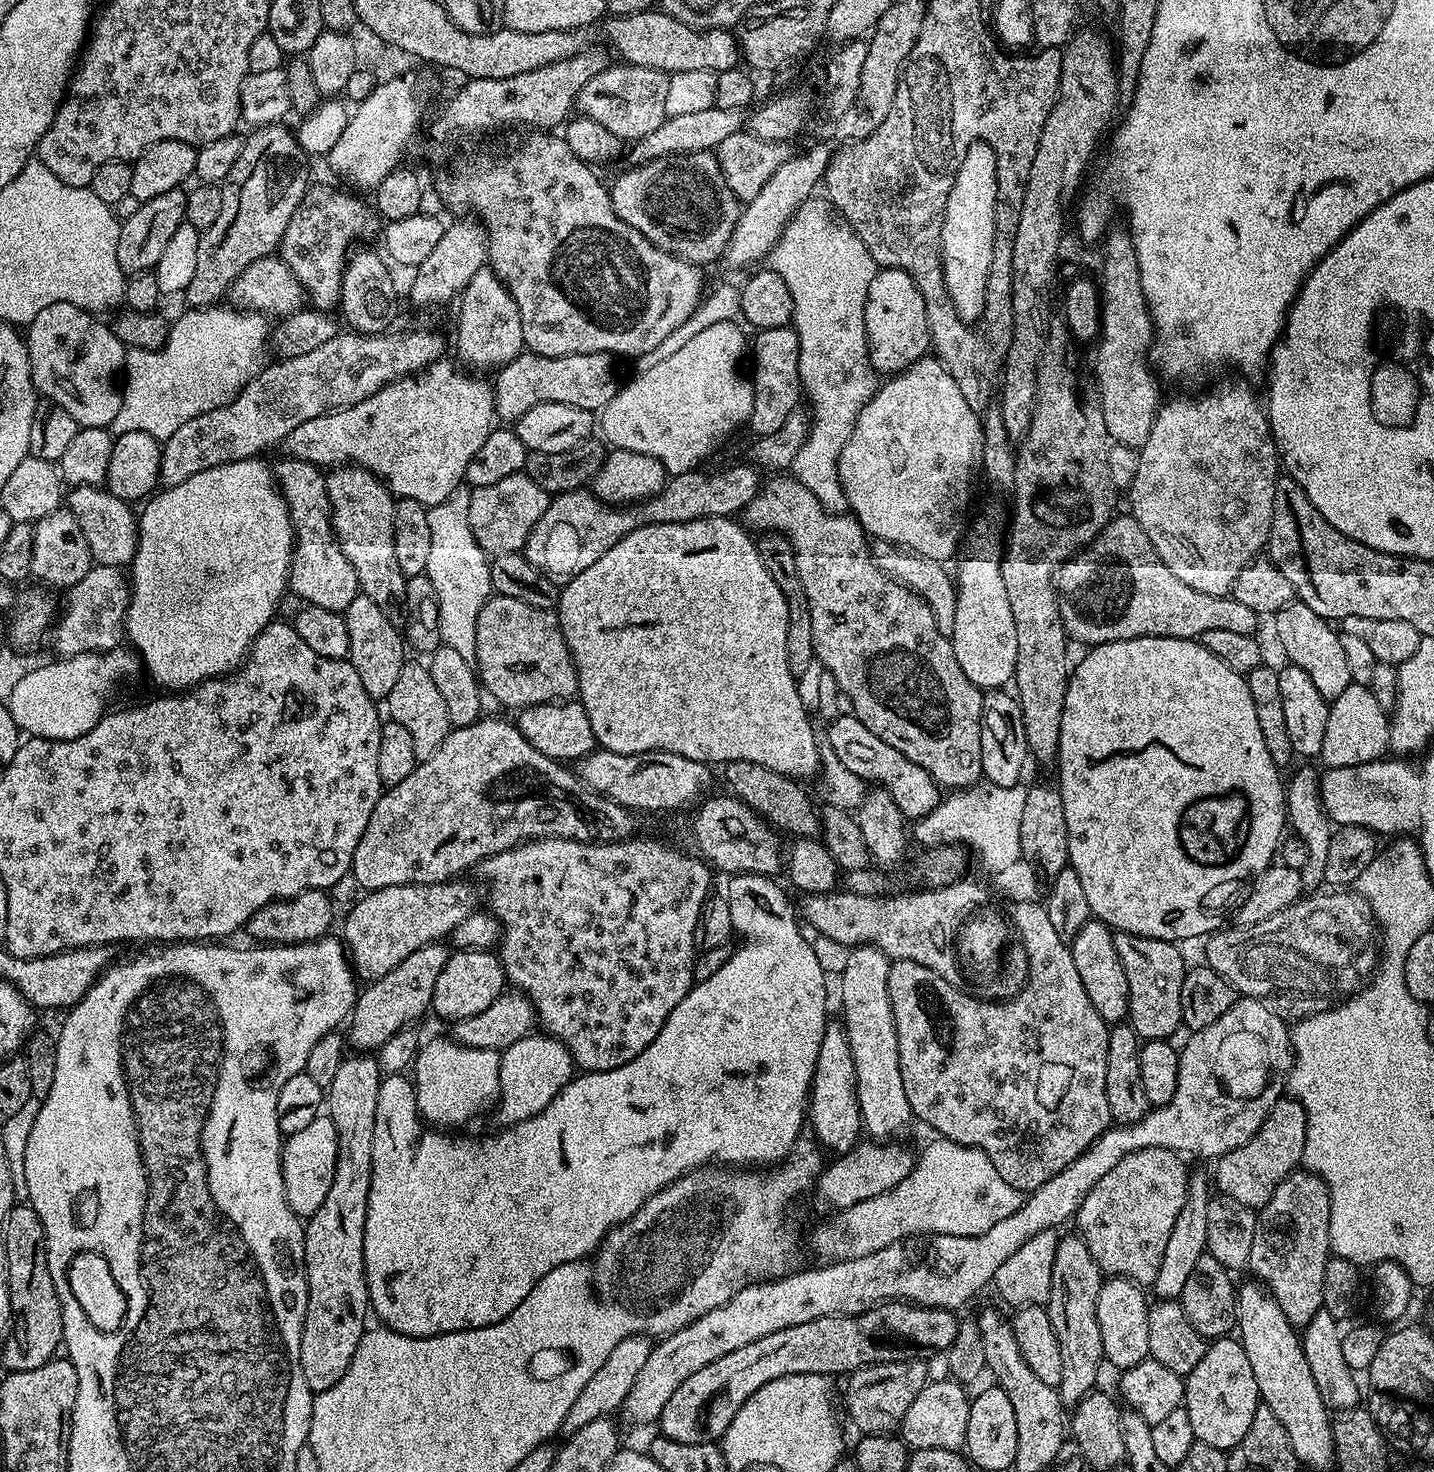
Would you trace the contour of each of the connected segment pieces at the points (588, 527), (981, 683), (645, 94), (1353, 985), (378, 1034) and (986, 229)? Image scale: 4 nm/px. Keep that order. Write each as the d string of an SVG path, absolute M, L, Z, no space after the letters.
M743 463L725 472L693 470L683 472L681 476L672 476L657 496L649 496L639 507L624 506L613 510L597 500L595 492L584 488L553 495L542 518L538 518L534 530L530 530L523 554L535 568L550 577L571 578L586 570L586 566L594 566L594 562L598 562L598 558L602 558L610 546L617 544L641 524L690 522L707 516L731 517L749 504L762 487L761 473L751 463Z
M988 508L984 516L978 517L973 524L971 521L959 557L960 565L956 572L954 568L956 609L954 634L950 637L954 658L958 658L962 674L966 674L966 678L970 678L970 682L982 690L1000 690L1011 685L1018 658L1018 626L1014 626L1006 582L1002 582L1002 528L1000 532L999 516L998 509Z
M623 62L613 63L602 74L594 74L586 86L576 95L575 111L588 116L598 126L606 126L621 142L639 142L649 136L666 118L666 86L669 73L646 66L634 66Z
M1332 890L1329 896L1316 895L1320 894L1309 895L1312 896L1309 900L1307 898L1297 900L1296 903L1291 904L1286 910L1266 918L1266 922L1258 922L1257 924L1249 924L1247 926L1235 926L1236 928L1230 929L1229 932L1217 930L1211 933L1203 941L1203 944L1205 943L1204 956L1208 959L1205 960L1207 967L1215 970L1222 978L1226 978L1226 982L1230 982L1230 986L1236 989L1241 997L1263 1000L1272 1011L1285 1018L1313 1016L1315 1012L1326 1012L1329 1008L1334 1008L1337 1004L1347 1000L1349 996L1359 992L1364 987L1366 981L1378 967L1378 925L1372 918L1372 909L1368 907L1367 900L1355 891Z
M447 943L427 944L422 950L414 950L410 958L398 962L390 974L371 981L365 987L368 989L357 995L356 1005L352 1007L346 1028L347 1043L351 1047L353 1044L356 1050L378 1050L395 1032L409 1027L413 1023L411 1020L418 1019L424 1011L427 1013L432 1007L434 982L438 982L438 974L442 974L442 966L446 966L449 955Z
M989 144L969 146L956 171L940 235L940 257L944 267L944 285L958 318L976 322L988 306L988 280L992 277L992 260L998 235L998 201L1000 177L996 155Z

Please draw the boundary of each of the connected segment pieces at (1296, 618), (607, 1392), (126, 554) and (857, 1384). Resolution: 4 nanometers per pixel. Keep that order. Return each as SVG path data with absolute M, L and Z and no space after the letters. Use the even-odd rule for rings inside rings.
M1293 602L1285 606L1282 611L1275 613L1276 636L1280 639L1280 644L1284 647L1287 663L1298 666L1310 674L1314 681L1314 686L1318 689L1318 694L1322 694L1327 701L1331 701L1346 686L1354 683L1350 674L1350 665L1346 663L1346 650L1342 650L1340 632L1337 631L1329 621L1323 616L1319 616L1310 610L1310 606Z
M628 1336L622 1342L618 1342L618 1346L610 1350L610 1358L606 1358L606 1362L602 1362L602 1366L594 1370L594 1378L590 1378L590 1382L582 1386L582 1394L574 1398L574 1406L570 1406L564 1419L563 1435L573 1436L578 1430L582 1430L582 1426L587 1426L603 1416L611 1417L612 1412L619 1413L630 1390L634 1390L638 1374L641 1373L642 1366L646 1366L646 1358L650 1358L653 1347L653 1341L646 1336Z
M76 486L67 493L66 507L78 521L78 527L86 537L86 546L96 564L118 569L131 565L140 541L140 530L137 513L132 513L133 505L129 501L119 500L104 486Z
M923 1359L899 1360L898 1362L886 1362L885 1364L871 1364L865 1368L859 1368L851 1373L848 1384L848 1416L861 1429L861 1433L870 1436L883 1436L892 1434L899 1429L906 1418L906 1410L910 1410L910 1402L918 1398L920 1391L930 1383L928 1368L923 1364Z

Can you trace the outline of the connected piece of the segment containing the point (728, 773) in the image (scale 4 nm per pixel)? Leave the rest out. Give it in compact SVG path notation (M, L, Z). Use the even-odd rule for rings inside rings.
M731 760L729 764L723 765L722 772L728 783L727 791L746 802L746 806L750 806L757 816L764 817L769 825L775 826L781 833L793 832L791 835L796 838L816 838L821 835L817 805L812 805L812 800L808 797L807 790L800 785L803 783L799 779L783 776L758 762L745 760Z

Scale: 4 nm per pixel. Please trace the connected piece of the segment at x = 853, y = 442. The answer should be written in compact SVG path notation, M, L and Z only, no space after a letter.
M931 354L925 355L923 360L914 362L905 372L897 372L885 380L888 381L885 384L883 381L877 387L870 402L866 402L866 406L858 414L858 418L854 422L854 430L850 434L846 446L842 446L842 454L838 458L838 474L842 482L844 496L848 499L848 508L851 515L855 516L857 522L864 527L865 533L869 537L877 536L878 539L885 540L888 544L897 544L898 547L904 548L900 550L907 550L917 556L925 556L928 560L948 562L952 555L954 555L953 557L957 555L958 547L961 545L962 533L966 528L964 511L967 510L968 499L972 496L972 479L978 476L982 468L980 459L984 445L984 426L981 417L966 402L966 398L962 398L962 390L958 390L958 382L954 382L954 378L948 373L946 366L942 366L942 362Z

